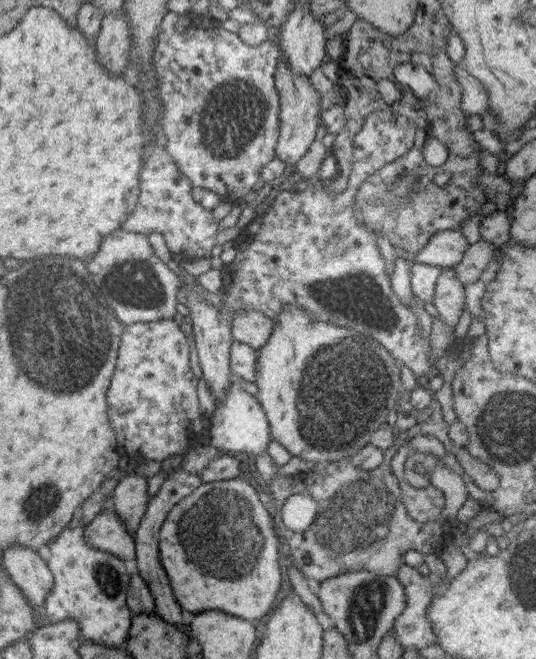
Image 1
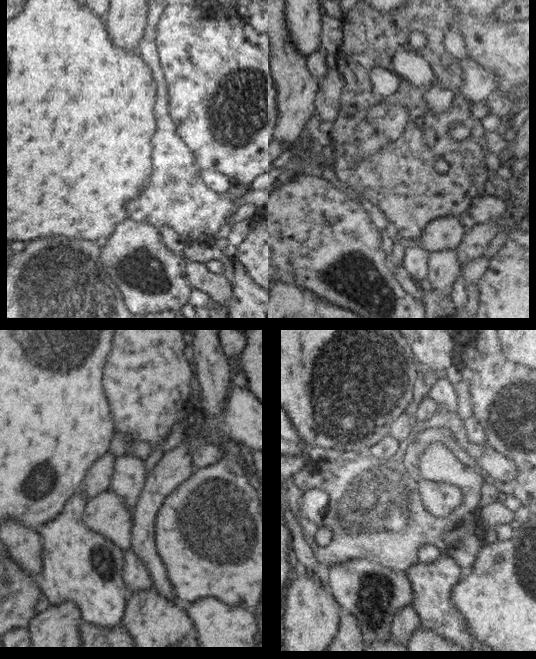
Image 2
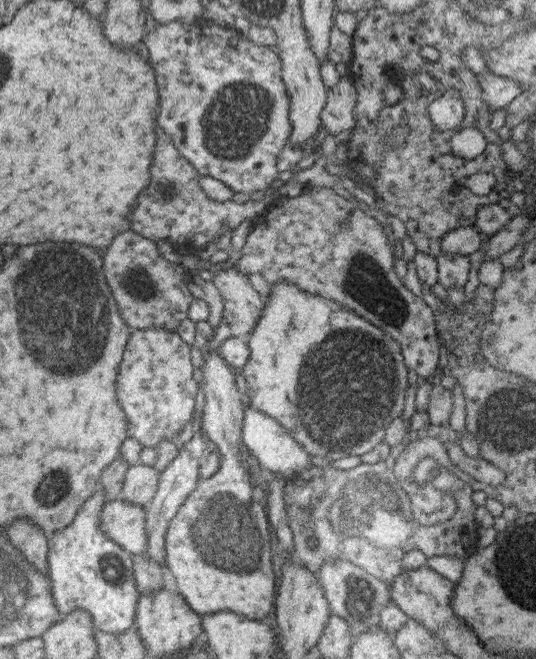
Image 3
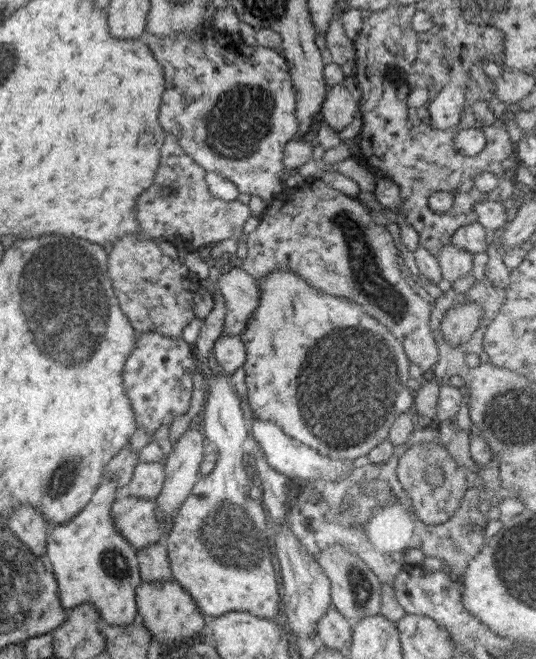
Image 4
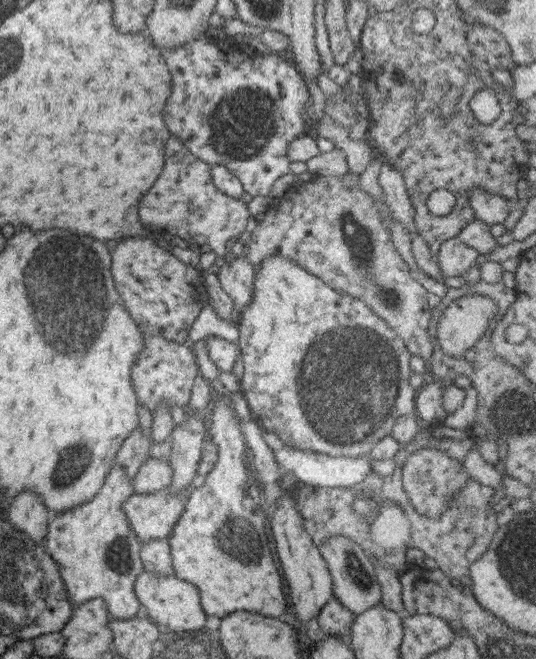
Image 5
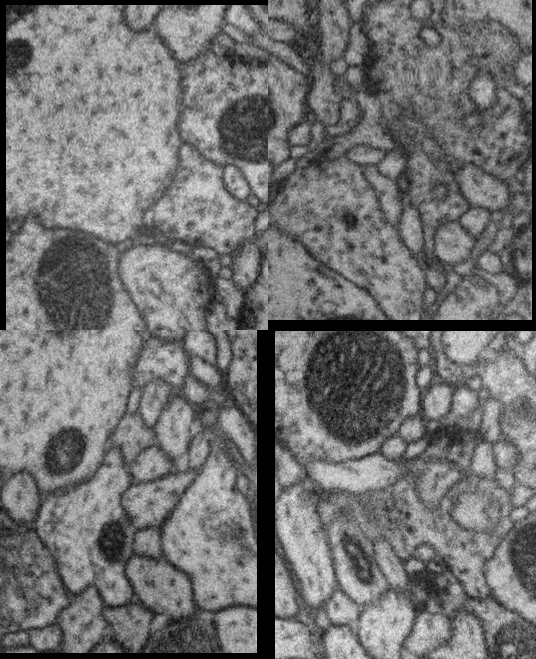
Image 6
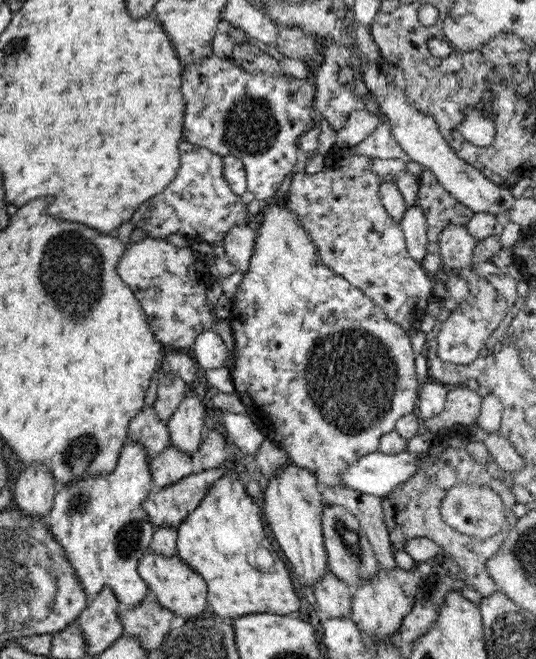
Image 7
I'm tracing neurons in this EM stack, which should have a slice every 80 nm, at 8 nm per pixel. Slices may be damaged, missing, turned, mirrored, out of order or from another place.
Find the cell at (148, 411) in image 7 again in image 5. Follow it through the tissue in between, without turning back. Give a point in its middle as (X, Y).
(134, 451)

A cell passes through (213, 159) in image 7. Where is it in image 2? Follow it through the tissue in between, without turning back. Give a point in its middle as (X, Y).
(175, 197)

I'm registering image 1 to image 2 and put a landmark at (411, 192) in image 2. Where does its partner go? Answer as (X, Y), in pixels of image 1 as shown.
(419, 204)

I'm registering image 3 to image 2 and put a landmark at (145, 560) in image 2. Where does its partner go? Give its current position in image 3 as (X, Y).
(152, 572)

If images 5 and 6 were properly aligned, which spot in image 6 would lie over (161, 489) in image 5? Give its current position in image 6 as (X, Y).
(150, 483)

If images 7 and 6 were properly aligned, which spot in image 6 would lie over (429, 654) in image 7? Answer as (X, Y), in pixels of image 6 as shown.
(435, 655)

